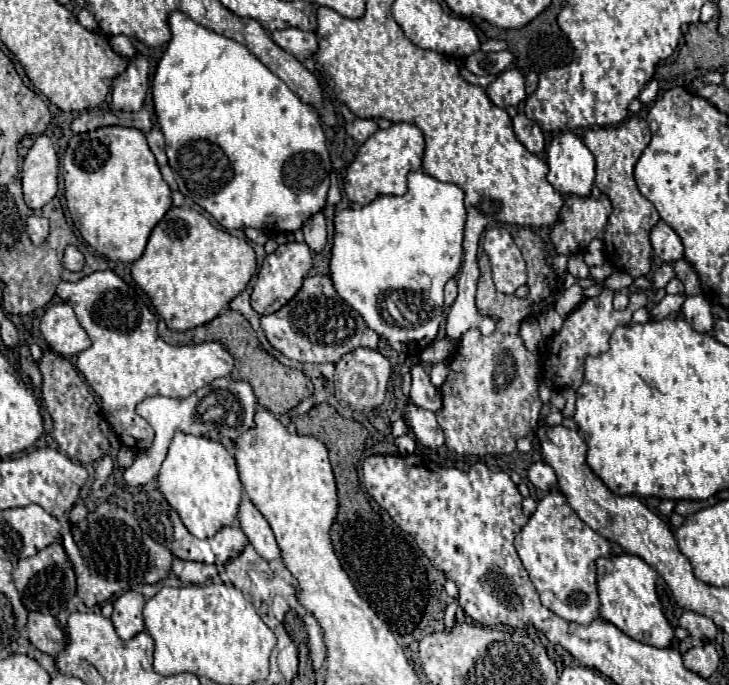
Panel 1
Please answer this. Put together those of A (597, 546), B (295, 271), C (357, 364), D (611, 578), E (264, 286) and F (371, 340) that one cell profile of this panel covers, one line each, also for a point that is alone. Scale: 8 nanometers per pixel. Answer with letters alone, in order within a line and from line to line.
A
B E
C
D
F

